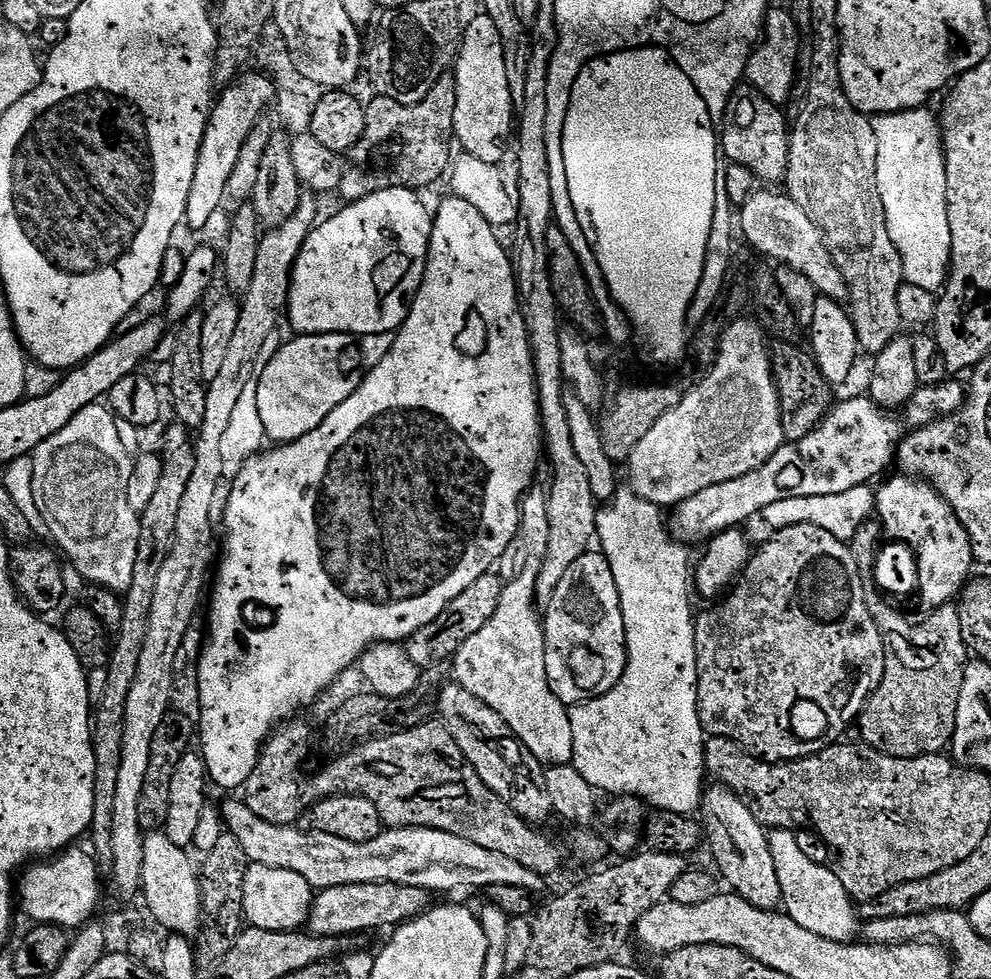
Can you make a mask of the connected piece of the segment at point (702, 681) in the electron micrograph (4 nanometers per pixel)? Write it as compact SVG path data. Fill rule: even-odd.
M799 524L789 528L781 528L761 546L751 553L748 565L740 573L734 587L719 601L717 608L704 612L695 617L696 626L696 712L700 716L700 725L709 737L721 736L731 740L739 746L747 755L769 764L782 764L790 760L798 760L796 746L794 744L782 744L780 740L780 716L794 700L794 688L796 680L802 678L818 678L816 684L822 684L830 694L836 694L857 717L868 702L868 697L875 692L876 687L883 680L884 668L884 636L872 617L870 599L864 593L864 580L860 577L860 568L852 557L849 545L845 541L834 538L829 532L822 532L819 528L809 524Z

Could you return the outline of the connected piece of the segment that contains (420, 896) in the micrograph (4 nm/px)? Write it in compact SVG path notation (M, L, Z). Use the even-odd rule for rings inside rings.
M392 884L346 885L322 889L315 893L308 909L306 928L314 936L351 936L356 932L372 932L375 928L395 929L427 912L429 893L411 886Z

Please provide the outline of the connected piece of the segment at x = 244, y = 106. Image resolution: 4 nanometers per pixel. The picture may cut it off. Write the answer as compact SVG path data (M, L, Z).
M256 72L250 73L249 76L241 75L223 89L215 103L211 105L208 125L200 148L196 152L193 178L189 182L188 196L185 198L184 220L192 228L204 228L215 218L220 203L226 200L227 183L249 139L248 134L259 122L264 107L267 104L269 107L273 103L273 81L267 75L264 76L259 76Z

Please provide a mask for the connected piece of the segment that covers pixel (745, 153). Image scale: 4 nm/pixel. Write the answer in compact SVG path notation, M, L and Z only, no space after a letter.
M748 86L737 87L732 96L729 97L727 104L724 105L722 113L722 127L718 132L718 144L722 149L722 156L729 165L737 164L745 167L752 172L761 185L776 186L783 181L785 174L788 173L788 137L790 135L789 121L784 121L784 116L777 105L771 104L766 97Z

